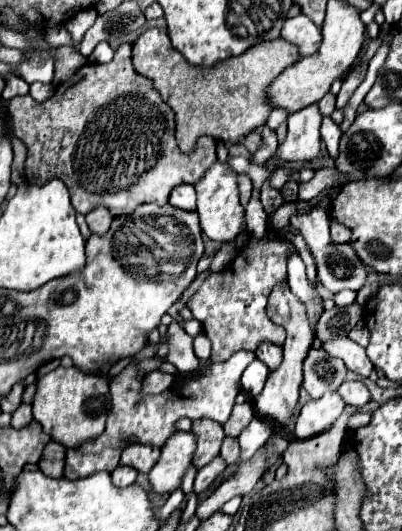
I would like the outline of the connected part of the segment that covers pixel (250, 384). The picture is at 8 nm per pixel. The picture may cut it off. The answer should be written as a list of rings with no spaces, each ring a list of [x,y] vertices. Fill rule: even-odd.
[[[254,359],[254,361],[246,367],[246,371],[242,373],[240,385],[242,385],[244,393],[246,393],[250,399],[254,399],[254,397],[258,397],[260,391],[264,389],[266,379],[268,379],[268,367],[266,367],[262,361]]]

